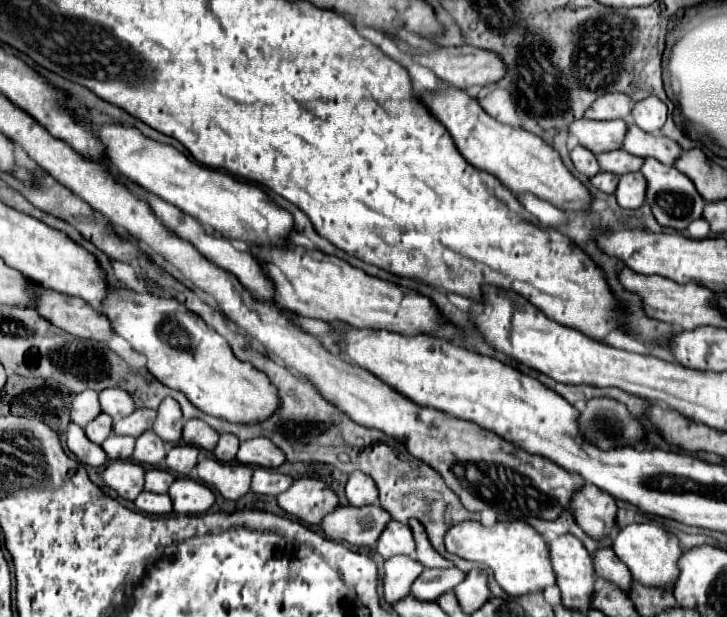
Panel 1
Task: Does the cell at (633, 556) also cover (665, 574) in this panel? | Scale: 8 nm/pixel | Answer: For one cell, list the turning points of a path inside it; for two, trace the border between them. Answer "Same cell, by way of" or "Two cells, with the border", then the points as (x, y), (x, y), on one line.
Same cell, by way of (648, 572)

